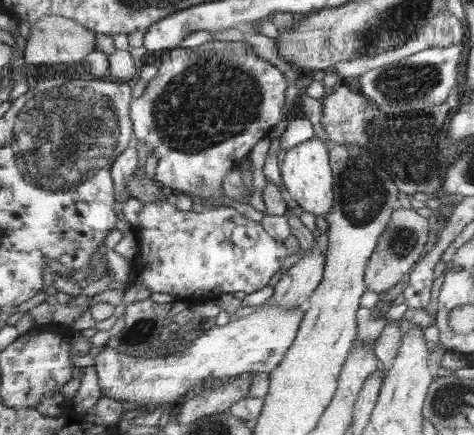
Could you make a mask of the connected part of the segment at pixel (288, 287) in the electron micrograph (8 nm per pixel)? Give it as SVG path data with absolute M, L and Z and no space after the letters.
M313 247L307 252L302 252L301 260L297 261L287 270L285 270L280 277L280 280L274 287L273 295L265 301L267 305L281 305L281 307L301 307L307 306L311 295L319 288L319 284L324 277L324 270L326 266L326 256L323 249Z

